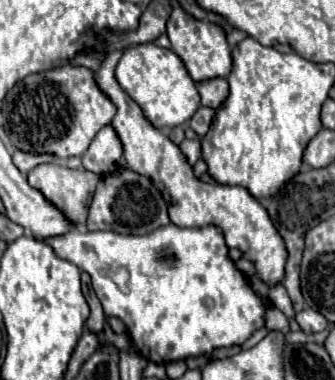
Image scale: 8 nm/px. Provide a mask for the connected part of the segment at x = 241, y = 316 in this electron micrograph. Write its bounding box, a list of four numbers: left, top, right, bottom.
[44,224,264,364]

